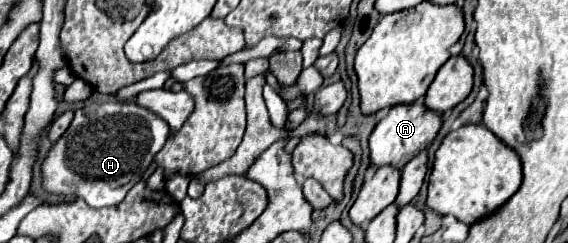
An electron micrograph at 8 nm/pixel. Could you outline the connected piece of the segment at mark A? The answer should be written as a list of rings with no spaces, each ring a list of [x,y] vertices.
[[[420,99],[410,105],[392,107],[388,115],[378,121],[370,135],[370,167],[380,169],[384,165],[390,165],[394,169],[402,169],[410,159],[414,159],[422,149],[426,149],[434,141],[440,125],[440,115],[426,111]]]

